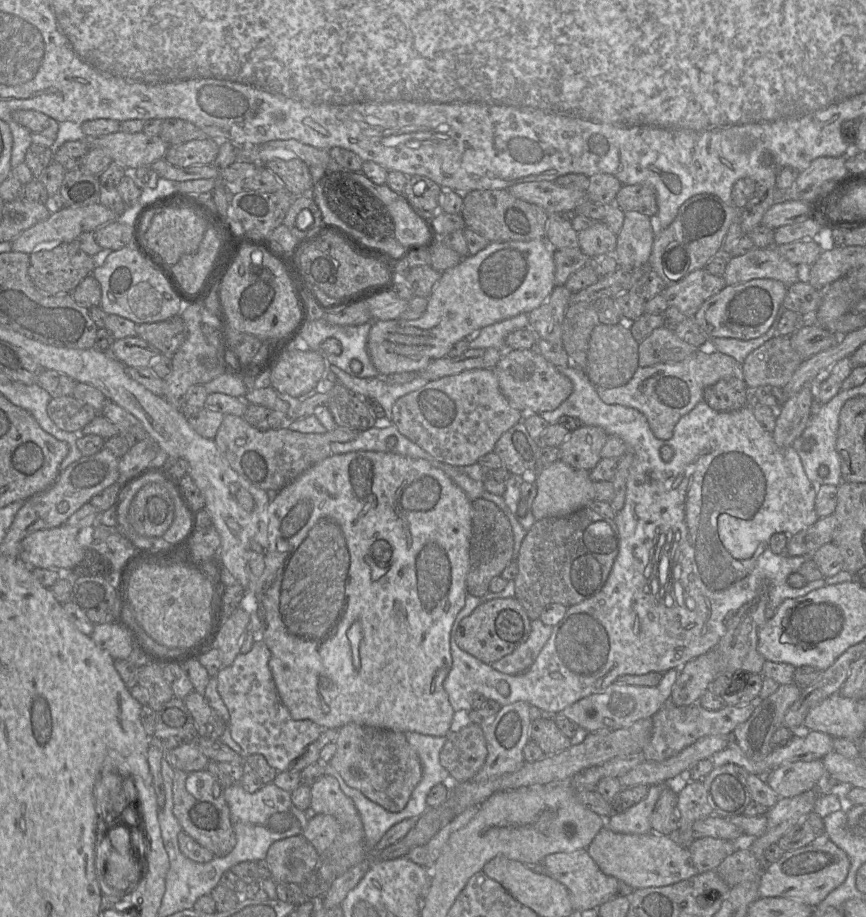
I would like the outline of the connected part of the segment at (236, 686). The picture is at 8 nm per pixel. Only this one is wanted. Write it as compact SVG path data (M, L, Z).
M256 640L246 654L238 654L233 663L222 667L217 674L218 692L226 705L230 719L228 727L233 740L246 755L261 754L277 772L286 771L289 764L320 736L323 728L311 720L294 720L287 707L282 703L269 668L271 653L263 640Z

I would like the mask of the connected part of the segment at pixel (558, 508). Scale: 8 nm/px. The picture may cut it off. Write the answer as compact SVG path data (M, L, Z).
M560 459L536 470L537 494L532 504L532 513L536 521L548 517L564 517L586 507L594 500L594 481L589 471L575 469Z

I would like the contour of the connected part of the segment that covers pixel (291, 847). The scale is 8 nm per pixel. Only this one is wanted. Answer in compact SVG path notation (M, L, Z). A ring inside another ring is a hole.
M300 834L275 841L269 847L265 860L276 884L300 885L307 876L315 872L320 863L320 855Z

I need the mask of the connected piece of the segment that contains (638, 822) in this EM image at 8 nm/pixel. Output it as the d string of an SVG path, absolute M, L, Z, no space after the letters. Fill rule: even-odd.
M671 784L649 786L647 796L637 804L606 818L605 826L619 833L645 834L651 832L650 818L654 807L665 787Z

